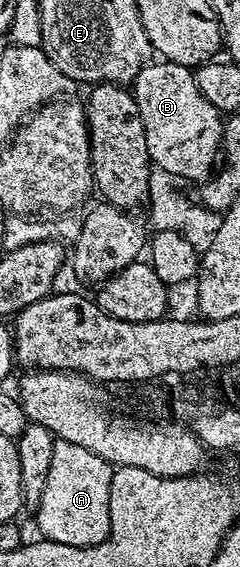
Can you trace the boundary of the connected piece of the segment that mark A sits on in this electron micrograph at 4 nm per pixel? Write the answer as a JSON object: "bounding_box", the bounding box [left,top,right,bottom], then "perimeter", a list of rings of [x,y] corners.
{"bounding_box":[35,439,114,548],"perimeter":[[[55,439],[55,451],[51,457],[51,470],[47,474],[47,486],[43,486],[43,498],[39,498],[39,506],[35,509],[37,528],[41,531],[38,533],[51,542],[76,548],[90,548],[105,543],[109,539],[109,499],[114,471],[114,465],[99,458],[99,454],[91,454],[91,450],[75,446],[75,442]]]}

